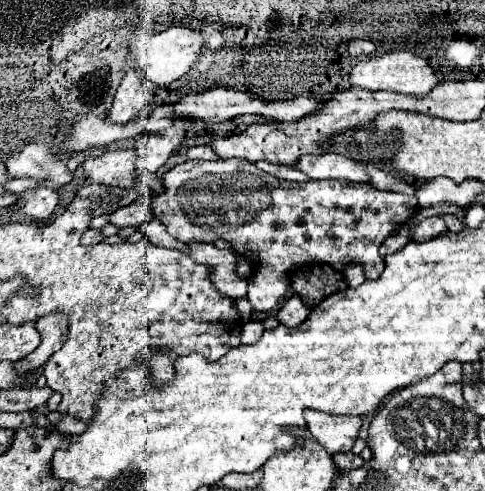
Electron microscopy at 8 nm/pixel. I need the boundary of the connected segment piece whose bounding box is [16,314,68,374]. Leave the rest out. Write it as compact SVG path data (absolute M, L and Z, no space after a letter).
M48 314L44 318L38 318L36 328L42 336L40 346L28 354L24 360L16 362L16 370L20 374L26 372L34 372L38 366L42 366L56 350L62 348L64 338L68 336L68 318L64 318L62 314Z

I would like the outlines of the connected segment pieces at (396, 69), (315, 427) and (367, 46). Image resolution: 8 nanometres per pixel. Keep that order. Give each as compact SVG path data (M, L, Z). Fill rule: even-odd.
M396 50L396 52L386 52L384 56L374 56L358 62L352 72L350 72L350 84L360 86L366 90L388 90L388 92L400 92L400 94L410 94L410 96L424 96L432 86L436 86L440 80L434 72L434 68L420 56L408 52L408 50Z
M304 410L308 430L330 452L350 452L362 426L362 418L332 416L316 410Z
M355 39L348 43L348 53L355 58L359 55L376 54L375 44L371 40Z

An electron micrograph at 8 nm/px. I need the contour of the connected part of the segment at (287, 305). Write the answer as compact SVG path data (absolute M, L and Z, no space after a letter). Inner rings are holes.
M294 294L292 298L288 298L284 302L284 306L278 310L276 316L278 316L280 324L284 324L288 328L296 328L308 318L308 314L310 314L310 308L300 300L298 294Z

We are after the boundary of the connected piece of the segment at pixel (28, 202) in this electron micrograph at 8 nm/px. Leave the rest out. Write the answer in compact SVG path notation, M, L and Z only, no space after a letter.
M42 184L38 188L26 190L22 194L22 212L30 220L44 220L48 218L58 204L58 190Z

